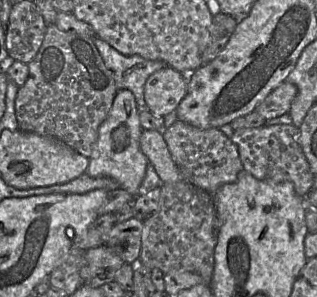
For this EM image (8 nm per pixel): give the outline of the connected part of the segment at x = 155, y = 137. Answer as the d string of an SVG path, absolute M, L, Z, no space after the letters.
M143 129L140 149L165 184L183 180L161 132Z

